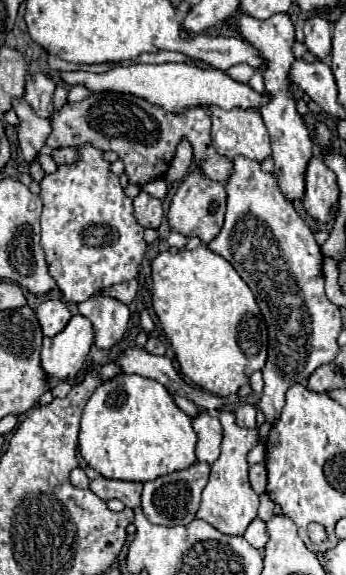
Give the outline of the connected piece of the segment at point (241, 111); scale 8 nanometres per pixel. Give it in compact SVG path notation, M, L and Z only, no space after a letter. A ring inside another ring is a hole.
M207 106L207 112L211 116L211 138L221 156L233 158L233 156L245 156L257 162L263 162L265 158L271 156L271 144L269 144L269 134L263 124L261 114L255 108L233 108L233 110L223 110L219 106Z

